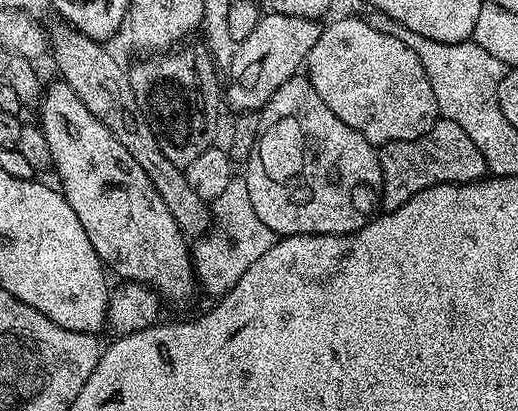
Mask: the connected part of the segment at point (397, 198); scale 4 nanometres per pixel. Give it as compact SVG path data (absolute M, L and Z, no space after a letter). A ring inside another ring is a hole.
M444 118L436 120L428 132L421 134L421 138L389 142L378 149L378 154L383 175L383 212L405 206L413 194L421 194L421 190L426 188L442 184L473 184L488 175L485 158L477 150L476 143L457 122Z

